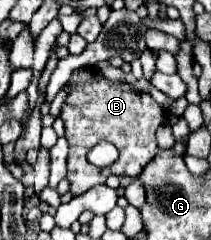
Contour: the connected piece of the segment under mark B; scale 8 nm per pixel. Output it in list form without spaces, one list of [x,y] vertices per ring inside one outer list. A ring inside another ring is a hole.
[[[76,70],[70,78],[70,84],[74,84],[72,92],[68,94],[60,112],[60,118],[66,124],[66,140],[70,144],[68,176],[66,176],[70,182],[70,192],[74,196],[84,194],[88,188],[96,184],[104,184],[110,174],[120,174],[120,176],[140,174],[144,166],[158,152],[156,130],[164,122],[164,110],[154,102],[152,96],[148,94],[140,96],[122,82],[112,82],[98,72]],[[102,140],[112,142],[120,152],[118,160],[108,168],[98,168],[90,164],[86,158],[92,146],[96,146]]]

